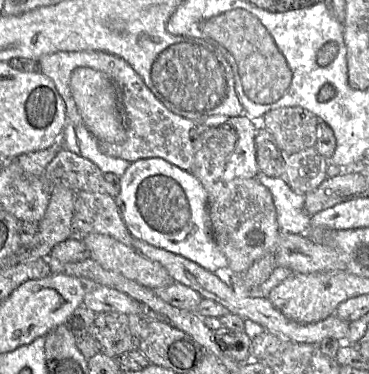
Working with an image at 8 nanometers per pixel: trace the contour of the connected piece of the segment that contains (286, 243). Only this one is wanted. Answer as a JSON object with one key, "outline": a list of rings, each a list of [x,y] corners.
{"outline":[[[227,123],[208,127],[193,140],[193,165],[190,172],[207,193],[209,223],[214,240],[225,255],[231,275],[241,275],[267,254],[275,256],[276,267],[286,267],[293,274],[346,271],[337,251],[313,243],[309,238],[280,230],[270,191],[257,178],[226,178],[226,165],[237,141],[237,134]]]}

